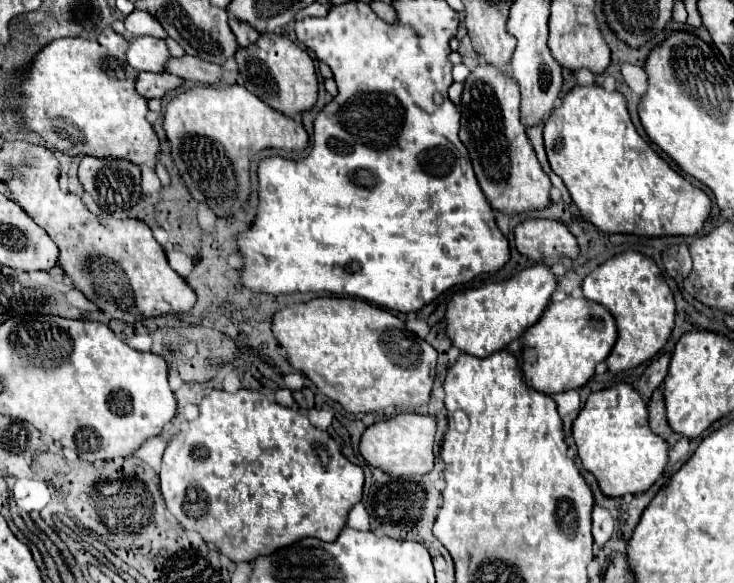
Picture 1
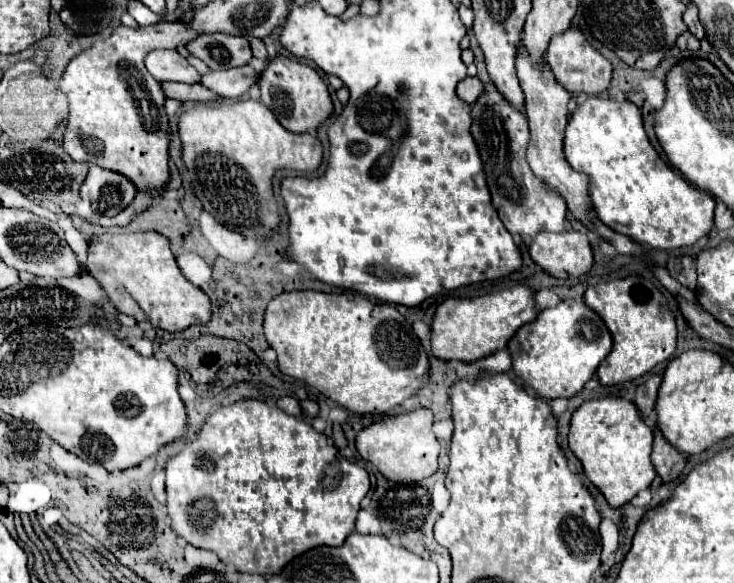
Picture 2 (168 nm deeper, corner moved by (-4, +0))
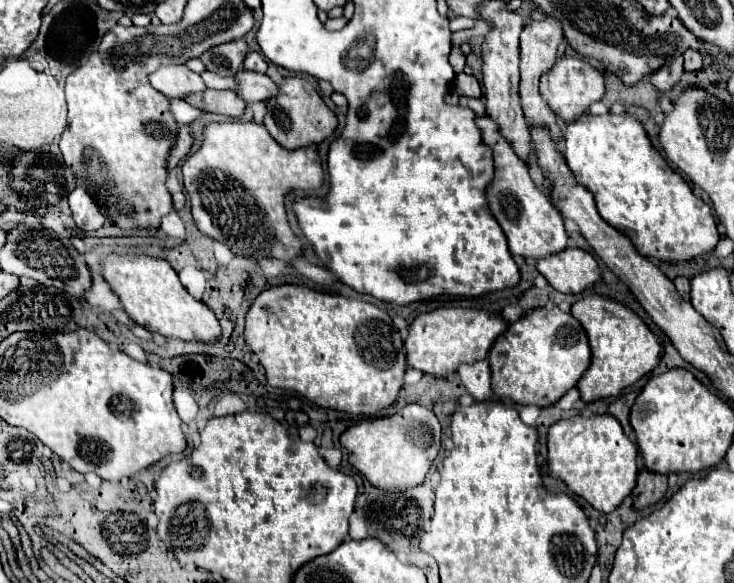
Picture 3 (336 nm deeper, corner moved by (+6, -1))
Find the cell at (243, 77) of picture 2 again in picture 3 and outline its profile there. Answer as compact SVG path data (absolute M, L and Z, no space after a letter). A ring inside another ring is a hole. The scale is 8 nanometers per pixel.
M238 71L234 75L238 87L236 87L236 95L242 95L242 99L246 103L254 103L254 101L264 101L272 95L276 95L276 83L264 75L264 73L256 73L256 71Z

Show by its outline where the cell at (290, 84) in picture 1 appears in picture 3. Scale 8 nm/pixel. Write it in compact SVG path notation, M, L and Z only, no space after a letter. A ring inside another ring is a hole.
M284 77L278 85L278 93L272 99L266 99L264 127L268 133L286 149L298 149L304 145L320 143L330 137L338 125L334 111L322 101L316 89L302 77Z

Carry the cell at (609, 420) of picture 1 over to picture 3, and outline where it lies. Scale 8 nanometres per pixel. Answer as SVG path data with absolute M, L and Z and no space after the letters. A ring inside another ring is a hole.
M574 415L554 423L548 431L550 473L562 479L576 495L584 497L594 509L612 513L624 497L632 493L638 475L638 447L630 441L622 425L612 415Z

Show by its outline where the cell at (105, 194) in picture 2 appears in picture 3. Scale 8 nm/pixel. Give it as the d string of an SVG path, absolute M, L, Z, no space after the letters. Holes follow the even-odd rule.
M76 187L72 195L68 195L68 203L72 209L72 217L76 225L84 231L96 231L98 227L104 225L104 213L98 207L98 203L84 191L84 187Z

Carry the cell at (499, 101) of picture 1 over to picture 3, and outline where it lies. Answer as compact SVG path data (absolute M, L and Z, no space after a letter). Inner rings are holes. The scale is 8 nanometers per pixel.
M482 115L482 117L476 117L476 125L482 133L482 143L486 147L490 147L494 153L494 179L488 185L486 195L488 195L492 215L496 217L498 225L506 233L510 251L514 255L530 257L530 259L540 259L540 257L548 257L556 251L562 251L568 241L568 235L566 235L564 223L562 223L562 215L550 203L550 199L534 185L534 181L528 173L526 161L522 161L516 155L514 147L508 143L508 139L504 139L504 135L500 133L500 127L494 119L490 119L488 115Z

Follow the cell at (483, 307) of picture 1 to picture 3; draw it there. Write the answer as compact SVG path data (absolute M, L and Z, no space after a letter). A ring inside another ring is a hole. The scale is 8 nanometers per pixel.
M438 307L434 311L422 313L410 325L410 335L404 341L408 351L408 365L430 373L434 377L450 375L460 363L474 363L488 357L488 351L498 335L508 327L508 321L500 313L490 313L486 309L462 309L462 307Z

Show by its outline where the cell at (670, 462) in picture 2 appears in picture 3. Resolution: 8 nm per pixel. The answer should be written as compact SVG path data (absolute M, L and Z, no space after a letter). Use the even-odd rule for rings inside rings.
M646 467L640 469L638 473L638 483L632 491L632 499L634 499L634 507L642 509L648 505L658 503L668 487L668 477L664 473L656 473L656 471L648 471Z

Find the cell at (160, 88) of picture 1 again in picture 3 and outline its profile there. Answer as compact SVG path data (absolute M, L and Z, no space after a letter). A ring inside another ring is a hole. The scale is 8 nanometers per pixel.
M206 89L198 95L186 95L184 101L202 111L222 113L228 117L240 117L246 107L246 103L234 91L216 91L216 89Z

